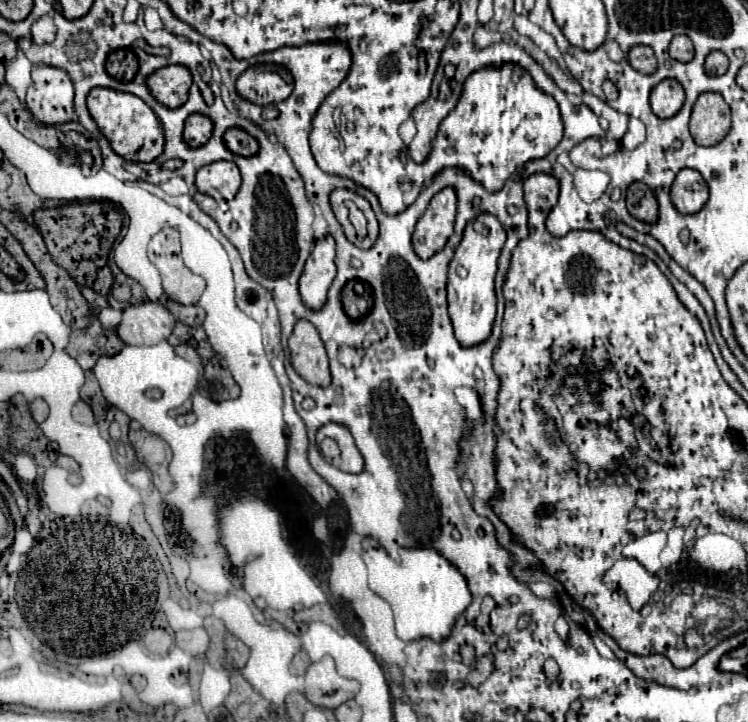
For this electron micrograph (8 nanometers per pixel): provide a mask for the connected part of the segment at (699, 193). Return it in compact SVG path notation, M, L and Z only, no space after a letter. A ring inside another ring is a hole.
M684 168L676 174L670 198L680 214L694 214L708 200L708 184L698 170Z

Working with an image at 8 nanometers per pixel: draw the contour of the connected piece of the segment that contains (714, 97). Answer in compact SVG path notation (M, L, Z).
M704 92L698 96L692 118L690 134L700 146L718 144L730 130L730 106L716 92Z

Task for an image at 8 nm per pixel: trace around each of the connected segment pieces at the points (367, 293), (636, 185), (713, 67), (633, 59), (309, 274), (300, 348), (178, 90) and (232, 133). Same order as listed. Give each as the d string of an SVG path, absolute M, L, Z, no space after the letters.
M350 280L346 282L342 294L346 294L348 300L342 300L346 314L356 320L362 318L370 312L372 308L372 288L370 286L362 286L362 280Z
M632 182L628 186L626 204L628 204L628 212L634 218L638 218L642 222L656 222L658 202L656 202L652 190L644 182Z
M710 52L706 56L706 64L704 64L704 70L710 74L710 76L718 76L718 74L724 74L728 70L728 56L724 52Z
M634 46L628 52L628 62L634 70L642 74L652 74L656 70L656 56L650 46Z
M328 234L316 242L300 276L302 302L318 310L326 302L326 292L336 276L334 266L334 238Z
M298 320L292 336L288 338L288 348L292 354L294 370L314 386L328 386L328 356L324 350L324 342L318 336L318 330L308 320Z
M164 66L148 76L150 92L160 104L168 108L178 108L188 100L190 84L192 74L186 66Z
M240 128L226 130L224 142L226 142L228 150L232 154L238 154L238 156L254 156L258 152L258 148L260 148L256 138L252 138L246 130L240 130Z

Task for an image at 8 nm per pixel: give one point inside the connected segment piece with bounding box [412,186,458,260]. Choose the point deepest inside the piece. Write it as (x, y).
(434, 228)

